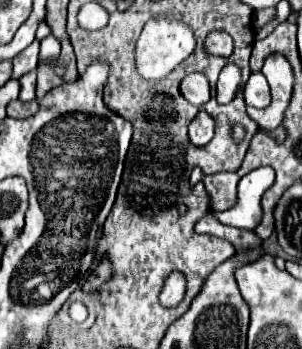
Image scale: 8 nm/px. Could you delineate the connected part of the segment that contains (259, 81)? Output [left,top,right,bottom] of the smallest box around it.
[242,72,271,107]

